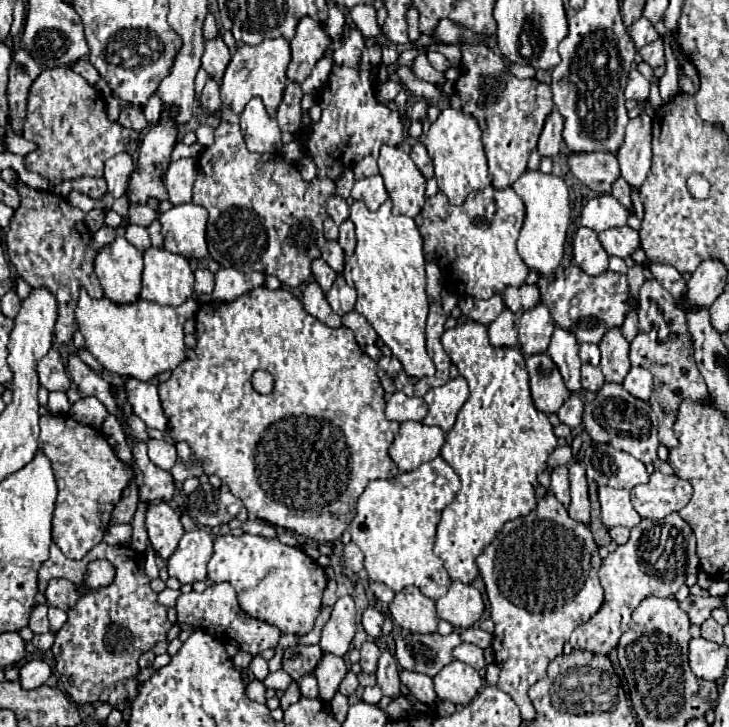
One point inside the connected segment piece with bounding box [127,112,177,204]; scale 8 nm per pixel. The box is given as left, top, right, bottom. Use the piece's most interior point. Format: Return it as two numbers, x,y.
154,151

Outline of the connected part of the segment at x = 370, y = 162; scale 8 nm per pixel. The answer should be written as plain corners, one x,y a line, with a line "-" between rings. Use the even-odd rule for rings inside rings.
367,156
367,158
363,158
359,164
355,164
355,166
353,166
353,172
355,172
355,180
375,176
375,174
379,174
377,160
375,160
373,156

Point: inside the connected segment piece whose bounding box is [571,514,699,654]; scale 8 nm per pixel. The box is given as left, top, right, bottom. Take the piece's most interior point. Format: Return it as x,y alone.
655,562

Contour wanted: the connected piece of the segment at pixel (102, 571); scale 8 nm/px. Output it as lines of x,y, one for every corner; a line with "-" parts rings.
107,560
91,562
89,564
89,574
87,574
85,586
91,588
91,590
95,590
99,586
107,586
107,584
111,584
113,576
115,576
115,570
113,570
113,566

